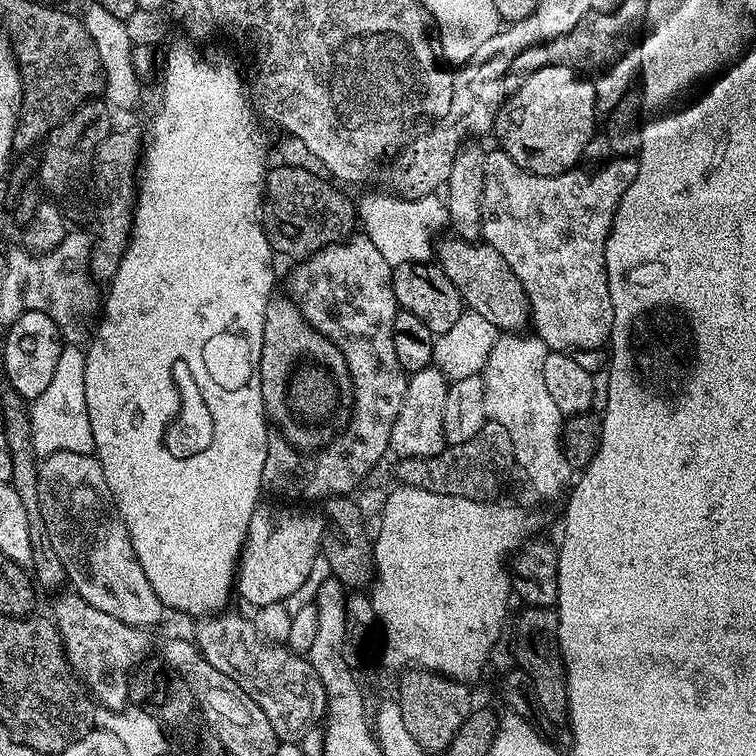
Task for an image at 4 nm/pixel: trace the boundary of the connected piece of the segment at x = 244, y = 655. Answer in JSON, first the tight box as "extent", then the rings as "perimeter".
{"extent":[194,610,328,741],"perimeter":[[[232,610],[223,614],[209,614],[195,621],[194,643],[214,666],[229,678],[234,678],[270,718],[277,741],[299,741],[312,727],[325,719],[328,710],[326,690],[314,666],[303,655],[283,643],[272,643],[260,636],[248,616],[235,616]]]}

